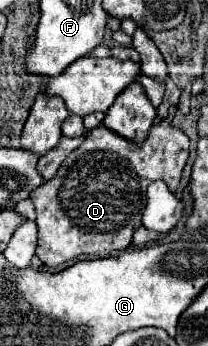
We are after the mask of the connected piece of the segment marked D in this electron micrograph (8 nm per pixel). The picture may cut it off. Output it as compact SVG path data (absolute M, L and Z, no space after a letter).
M174 106L169 108L169 116L159 126L153 126L141 144L125 140L105 126L89 130L85 142L67 156L57 176L31 192L39 228L37 256L47 268L125 250L133 240L133 232L141 226L149 182L164 180L169 190L176 192L189 158L189 138L171 124L176 110Z

